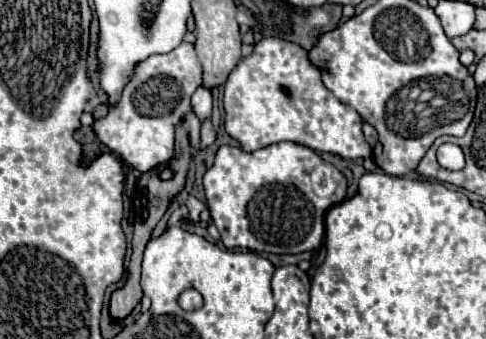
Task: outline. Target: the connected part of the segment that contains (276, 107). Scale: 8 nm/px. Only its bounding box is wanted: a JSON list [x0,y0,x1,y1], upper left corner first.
[224,38,372,160]

